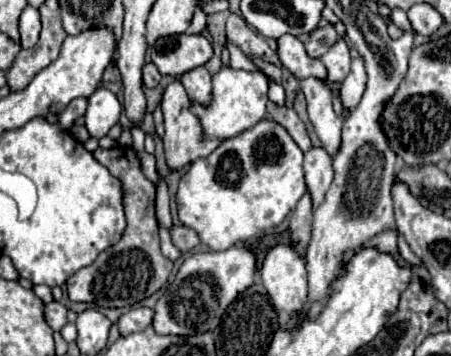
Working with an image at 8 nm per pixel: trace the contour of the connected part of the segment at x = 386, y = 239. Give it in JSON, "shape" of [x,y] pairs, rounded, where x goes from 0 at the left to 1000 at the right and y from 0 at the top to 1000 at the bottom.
{"shape":[[[858,643],[858,649],[840,654],[836,666],[827,666],[823,677],[814,677],[814,688],[805,688],[805,694],[823,694],[823,699],[836,699],[845,711],[867,711],[889,750],[902,750],[907,739],[889,722],[885,694],[880,694],[880,671],[885,671],[885,654],[876,643]]]}

